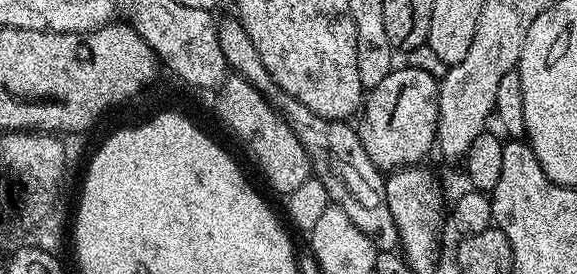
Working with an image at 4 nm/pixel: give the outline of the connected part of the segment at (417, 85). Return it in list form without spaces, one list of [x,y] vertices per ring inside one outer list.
[[[401,66],[368,92],[359,111],[359,134],[367,157],[375,161],[382,173],[420,164],[424,160],[421,158],[434,150],[440,92],[438,76],[421,67]]]

